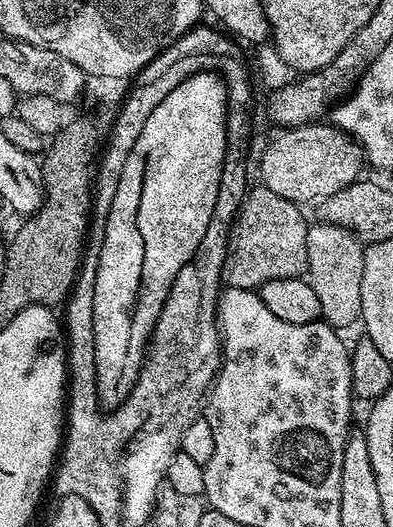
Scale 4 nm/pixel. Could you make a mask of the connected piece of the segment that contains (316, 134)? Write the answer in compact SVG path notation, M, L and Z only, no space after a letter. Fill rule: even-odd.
M309 122L278 134L260 158L261 183L274 194L304 206L306 202L322 202L361 177L363 152L344 132L329 123Z

